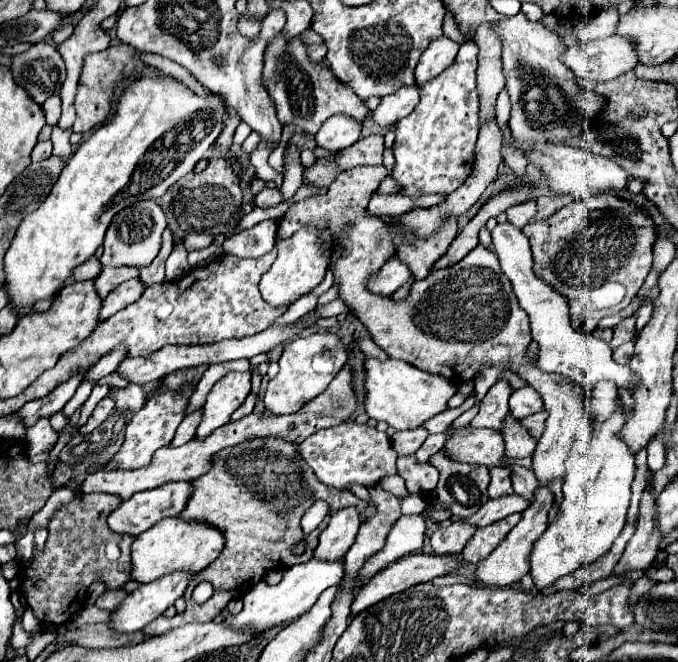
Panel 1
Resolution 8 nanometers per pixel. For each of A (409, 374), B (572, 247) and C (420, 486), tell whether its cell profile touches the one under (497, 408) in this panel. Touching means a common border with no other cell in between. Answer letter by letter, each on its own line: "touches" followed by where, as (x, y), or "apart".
A: apart
B: apart
C: apart

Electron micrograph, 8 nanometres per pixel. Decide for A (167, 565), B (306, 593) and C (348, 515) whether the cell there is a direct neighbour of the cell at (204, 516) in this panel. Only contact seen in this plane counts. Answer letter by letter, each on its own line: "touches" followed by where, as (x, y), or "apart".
A: touches (206, 526)
B: touches (298, 563)
C: touches (318, 537)

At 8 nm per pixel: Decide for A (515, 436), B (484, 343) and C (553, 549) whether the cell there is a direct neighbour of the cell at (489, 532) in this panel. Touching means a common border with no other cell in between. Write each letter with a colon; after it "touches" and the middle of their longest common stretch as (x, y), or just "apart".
A: apart
B: touches (503, 538)
C: apart

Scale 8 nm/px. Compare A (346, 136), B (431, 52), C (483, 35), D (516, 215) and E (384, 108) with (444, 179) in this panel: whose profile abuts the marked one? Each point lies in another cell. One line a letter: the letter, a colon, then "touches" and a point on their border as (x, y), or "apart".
A: apart
B: touches (443, 71)
C: touches (476, 83)
D: apart
E: touches (413, 108)

